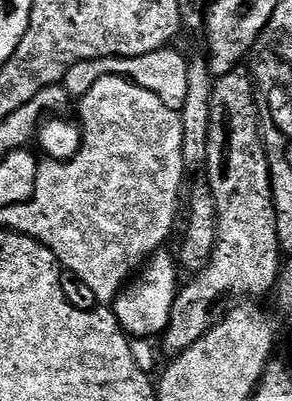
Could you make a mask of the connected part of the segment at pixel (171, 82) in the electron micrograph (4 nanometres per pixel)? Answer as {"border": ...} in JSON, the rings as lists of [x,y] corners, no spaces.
{"border":[[[164,47],[157,51],[149,51],[149,55],[136,57],[102,57],[89,59],[69,67],[62,79],[62,86],[72,98],[78,99],[87,94],[93,83],[102,77],[127,77],[129,80],[153,91],[155,95],[170,109],[182,110],[185,99],[189,95],[189,61],[175,50],[175,47]]]}

